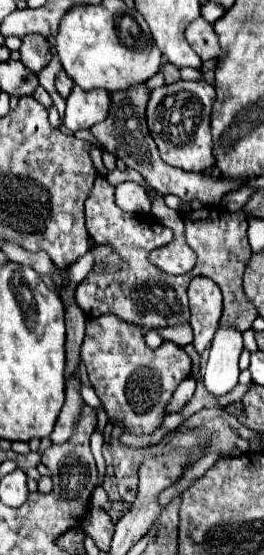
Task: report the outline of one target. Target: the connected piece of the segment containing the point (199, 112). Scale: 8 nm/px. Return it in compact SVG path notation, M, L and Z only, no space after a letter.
M179 80L175 84L165 84L151 92L147 104L147 126L159 148L161 158L175 168L187 172L203 172L211 168L213 158L213 142L209 132L209 114L215 102L215 88L205 80L185 82Z

